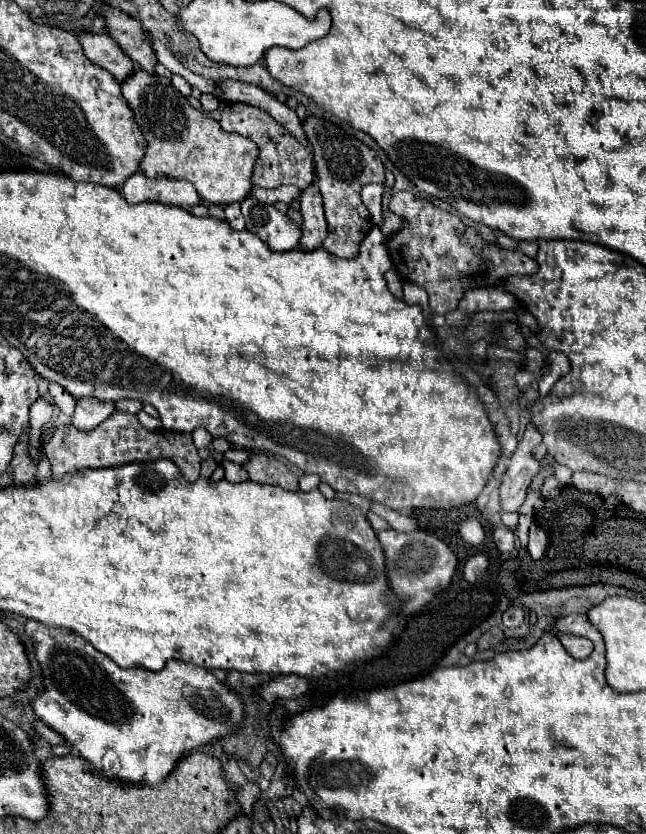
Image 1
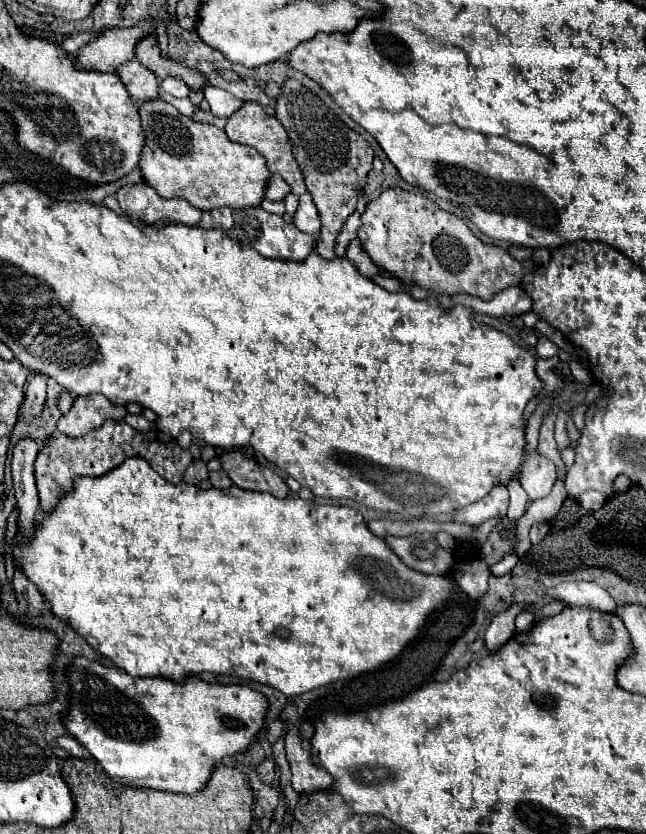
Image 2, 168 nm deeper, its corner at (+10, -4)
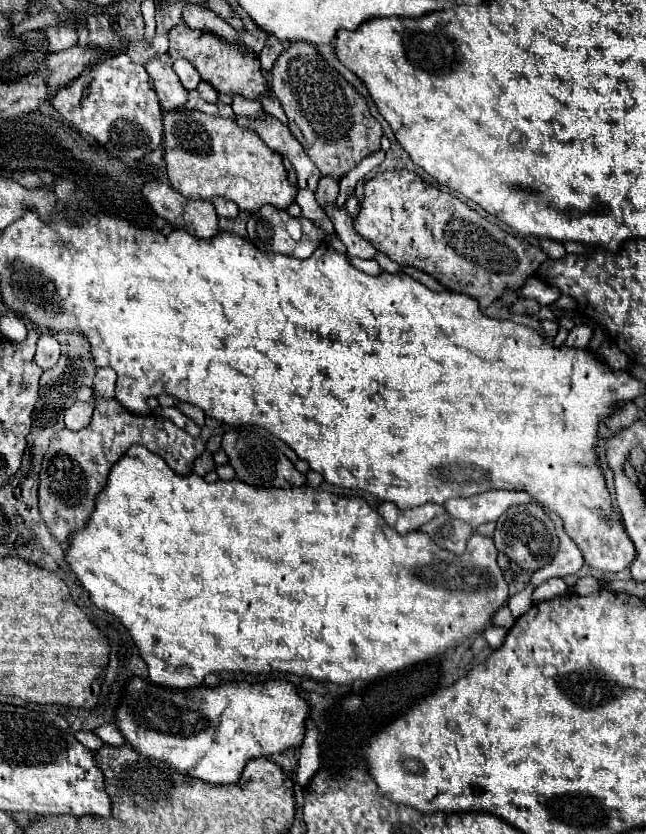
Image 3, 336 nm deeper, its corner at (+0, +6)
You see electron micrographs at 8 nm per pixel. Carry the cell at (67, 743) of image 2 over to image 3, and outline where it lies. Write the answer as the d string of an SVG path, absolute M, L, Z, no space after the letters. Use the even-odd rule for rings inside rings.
M103 724L99 728L95 728L95 736L99 736L105 744L111 744L111 746L119 746L119 744L125 744L121 732L117 730L115 724Z

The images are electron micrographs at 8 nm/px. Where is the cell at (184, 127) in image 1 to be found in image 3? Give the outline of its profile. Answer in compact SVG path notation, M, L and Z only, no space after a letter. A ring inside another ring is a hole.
M163 110L163 160L167 166L167 178L171 186L187 196L213 200L217 196L235 202L241 210L257 210L263 204L273 204L277 208L287 208L295 200L297 186L291 186L279 152L271 150L255 132L239 128L235 120L207 116L199 110Z

